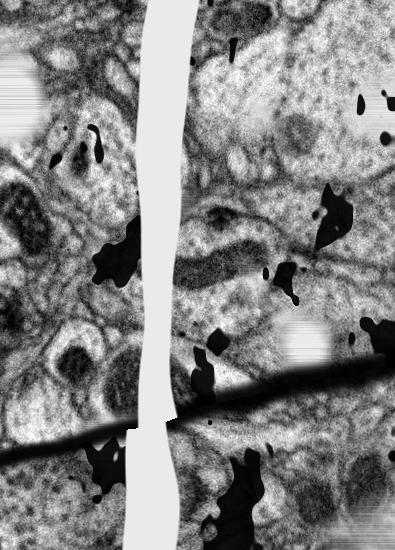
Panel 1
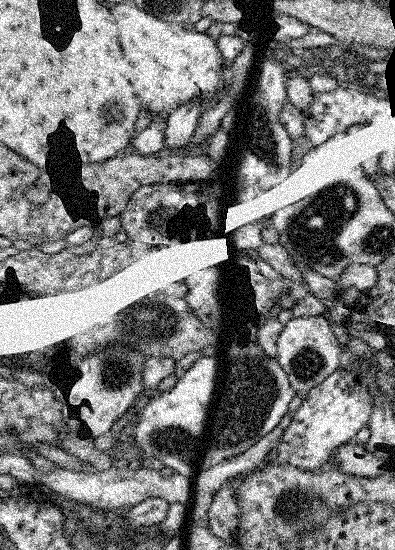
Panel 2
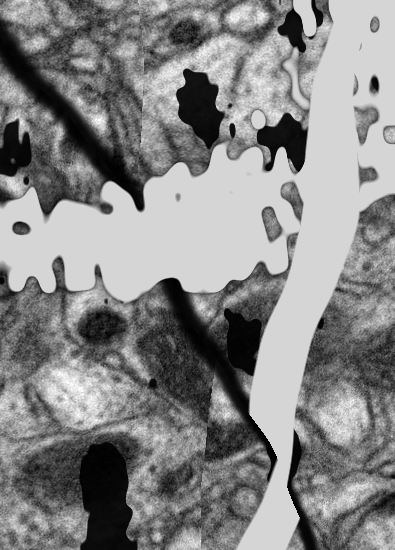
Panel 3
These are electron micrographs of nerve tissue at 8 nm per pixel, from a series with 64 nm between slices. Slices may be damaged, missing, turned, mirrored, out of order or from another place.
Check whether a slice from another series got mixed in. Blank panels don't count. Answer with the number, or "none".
none

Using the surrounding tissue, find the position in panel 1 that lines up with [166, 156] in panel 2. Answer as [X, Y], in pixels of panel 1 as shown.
[245, 185]

